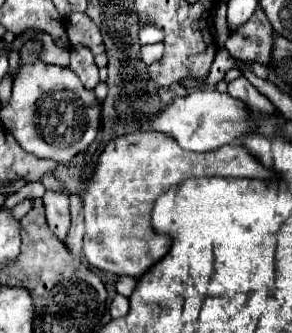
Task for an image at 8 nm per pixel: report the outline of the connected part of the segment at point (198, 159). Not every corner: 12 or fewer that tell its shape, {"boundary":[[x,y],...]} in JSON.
{"boundary":[[135,131],[83,179],[85,257],[139,277],[171,247],[159,193],[189,177],[273,179],[241,145],[183,151]]}

